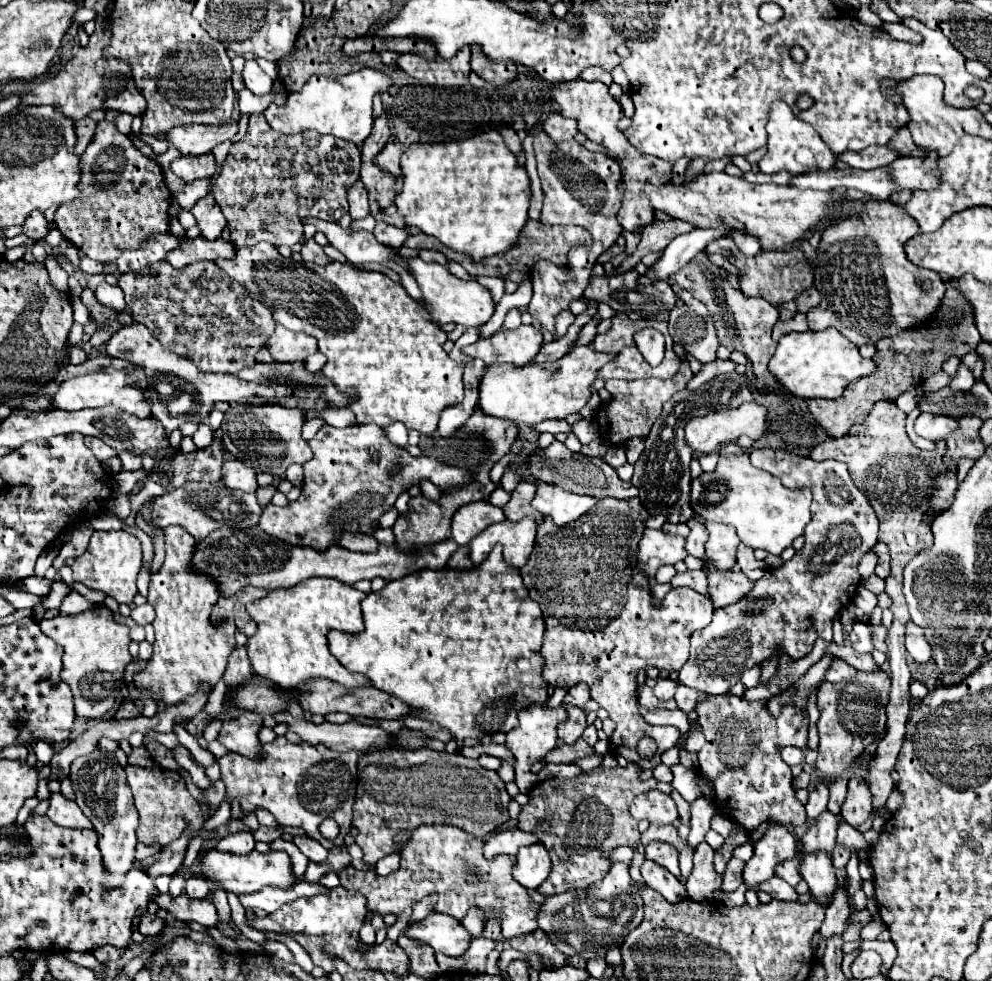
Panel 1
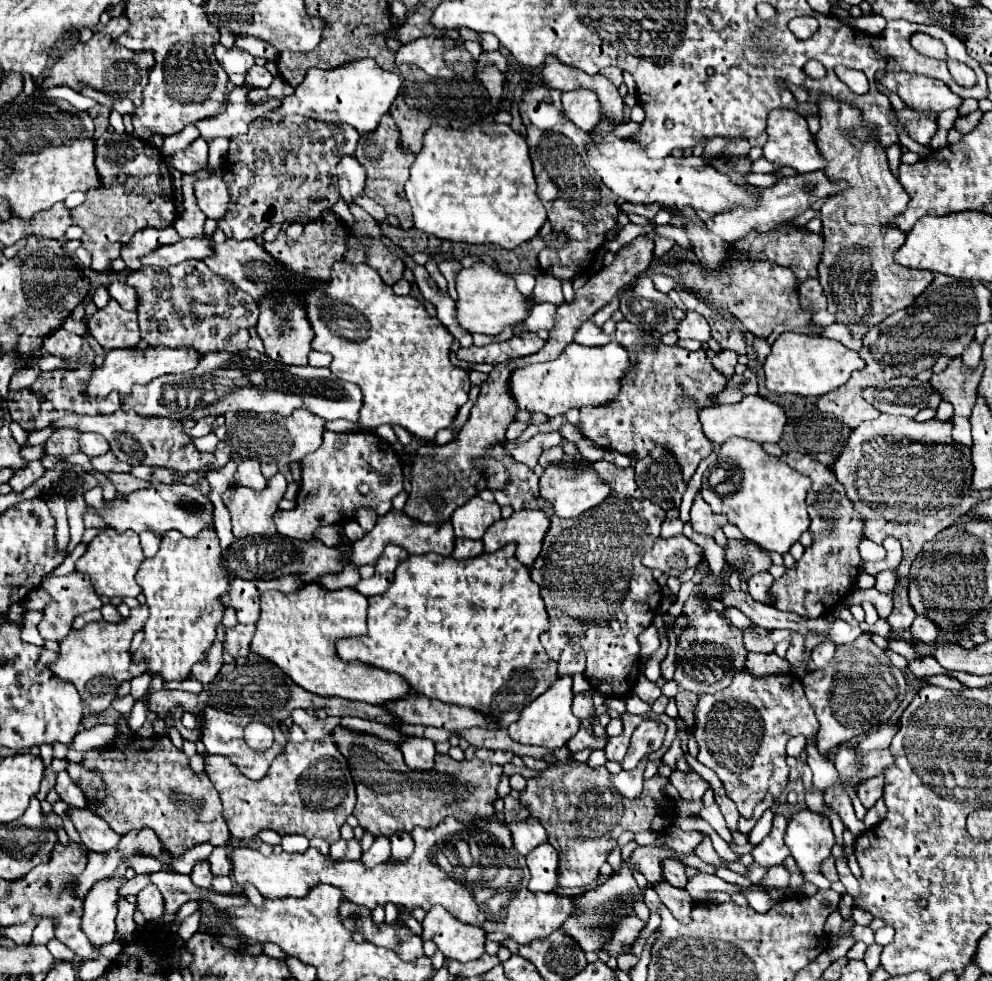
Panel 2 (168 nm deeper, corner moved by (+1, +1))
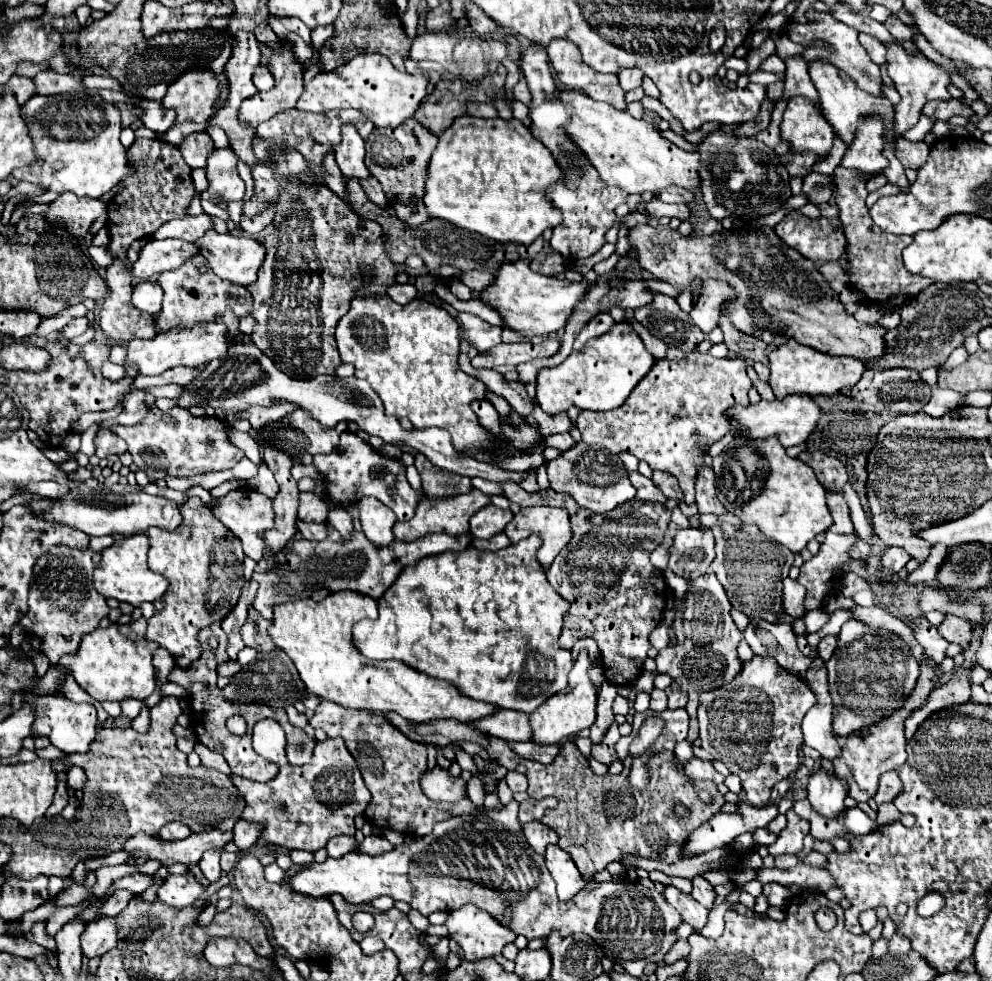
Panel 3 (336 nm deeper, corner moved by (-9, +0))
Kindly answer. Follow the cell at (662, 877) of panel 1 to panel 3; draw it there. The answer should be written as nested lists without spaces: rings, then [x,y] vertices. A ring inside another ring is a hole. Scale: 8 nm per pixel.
[[[668,886],[666,892],[664,892],[668,904],[672,904],[684,922],[688,922],[692,928],[700,930],[706,926],[708,922],[708,910],[702,908],[702,904],[698,904],[690,894],[684,894],[680,890],[676,890],[674,886]]]

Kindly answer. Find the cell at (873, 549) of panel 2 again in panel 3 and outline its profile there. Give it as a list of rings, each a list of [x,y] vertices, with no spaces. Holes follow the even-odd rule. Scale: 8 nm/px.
[[[850,484],[844,486],[844,496],[846,496],[846,502],[848,502],[848,508],[850,508],[850,514],[852,514],[852,520],[854,520],[854,528],[858,532],[858,538],[868,542],[868,544],[874,544],[874,534],[872,534],[872,526],[860,506],[860,500],[858,500],[858,494],[852,490]]]

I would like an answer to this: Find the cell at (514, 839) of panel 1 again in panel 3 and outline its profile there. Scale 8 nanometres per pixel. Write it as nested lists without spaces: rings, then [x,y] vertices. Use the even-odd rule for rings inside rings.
[[[532,820],[528,824],[522,826],[524,830],[524,836],[528,840],[528,844],[538,852],[538,854],[544,854],[546,846],[548,844],[556,844],[558,842],[558,836],[552,828],[548,828],[546,824],[542,824],[540,820]]]

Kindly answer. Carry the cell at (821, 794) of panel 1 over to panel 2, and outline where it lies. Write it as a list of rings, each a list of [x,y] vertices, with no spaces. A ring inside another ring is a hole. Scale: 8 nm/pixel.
[[[810,739],[806,745],[806,755],[808,755],[808,765],[814,773],[814,787],[818,787],[820,791],[832,787],[832,783],[836,783],[836,767],[832,763],[832,759],[824,753],[818,751],[816,747],[816,739]]]

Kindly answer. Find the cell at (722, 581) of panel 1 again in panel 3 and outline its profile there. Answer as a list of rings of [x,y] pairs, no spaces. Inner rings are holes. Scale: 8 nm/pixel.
[[[786,578],[784,582],[784,590],[782,590],[782,610],[790,616],[804,616],[804,594],[806,588],[802,584],[798,584],[796,580]]]

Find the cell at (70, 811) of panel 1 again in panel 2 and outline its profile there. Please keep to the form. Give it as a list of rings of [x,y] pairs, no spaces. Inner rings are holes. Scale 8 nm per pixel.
[[[70,807],[70,819],[72,819],[76,831],[80,833],[84,845],[90,851],[108,853],[120,843],[120,835],[116,835],[108,827],[108,823],[104,819],[100,819],[98,815],[94,815],[88,809],[74,809],[74,807]]]

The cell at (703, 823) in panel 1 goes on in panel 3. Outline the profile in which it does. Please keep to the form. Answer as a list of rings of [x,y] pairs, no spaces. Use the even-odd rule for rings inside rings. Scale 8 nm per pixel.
[[[692,758],[686,768],[684,768],[686,776],[690,782],[698,782],[698,780],[712,780],[714,784],[722,784],[724,782],[724,776],[718,774],[714,770],[714,766],[706,760],[698,760],[698,758]]]

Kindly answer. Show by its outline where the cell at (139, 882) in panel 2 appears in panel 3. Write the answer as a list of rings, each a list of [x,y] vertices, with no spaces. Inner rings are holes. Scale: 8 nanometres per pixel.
[[[116,890],[114,896],[110,896],[110,898],[106,900],[106,904],[102,906],[102,910],[100,910],[98,916],[102,916],[104,912],[106,912],[108,916],[116,916],[120,910],[124,910],[124,908],[128,906],[130,900],[132,900],[132,892],[130,892],[130,890]]]

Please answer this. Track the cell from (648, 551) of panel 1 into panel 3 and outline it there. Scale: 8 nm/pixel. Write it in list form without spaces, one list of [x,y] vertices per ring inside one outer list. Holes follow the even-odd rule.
[[[682,530],[676,534],[668,556],[668,568],[682,578],[698,578],[714,560],[714,536],[710,530]]]

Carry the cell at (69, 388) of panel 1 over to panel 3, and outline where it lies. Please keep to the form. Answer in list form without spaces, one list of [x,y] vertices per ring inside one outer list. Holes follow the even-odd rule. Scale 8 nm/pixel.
[[[202,324],[194,328],[174,328],[166,334],[158,334],[154,340],[132,340],[128,344],[126,364],[136,366],[140,374],[158,376],[168,368],[186,366],[186,368],[202,368],[210,360],[220,360],[226,356],[226,326],[224,324]]]

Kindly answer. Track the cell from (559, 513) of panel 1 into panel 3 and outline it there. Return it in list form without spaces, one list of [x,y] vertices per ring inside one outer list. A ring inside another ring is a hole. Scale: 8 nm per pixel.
[[[578,442],[574,448],[562,452],[562,456],[550,460],[546,464],[548,468],[548,480],[550,488],[554,492],[564,492],[570,494],[580,508],[592,510],[592,512],[608,512],[616,508],[618,504],[632,500],[636,496],[634,486],[628,480],[628,472],[622,466],[622,460],[600,448],[600,446],[590,446],[584,442]]]

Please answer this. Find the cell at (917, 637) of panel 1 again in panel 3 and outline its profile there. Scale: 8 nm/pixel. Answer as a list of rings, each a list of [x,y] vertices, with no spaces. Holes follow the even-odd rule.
[[[946,616],[944,622],[936,630],[942,638],[946,638],[948,642],[960,644],[964,650],[968,648],[968,642],[972,638],[972,634],[970,634],[972,624],[968,620],[958,620],[958,616]]]

